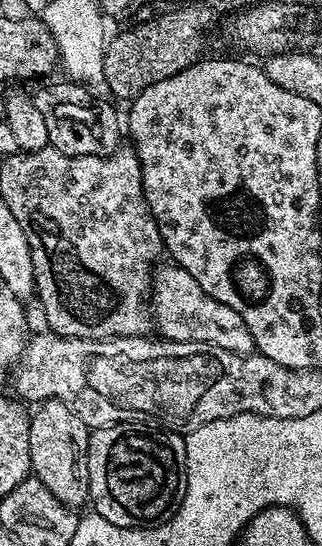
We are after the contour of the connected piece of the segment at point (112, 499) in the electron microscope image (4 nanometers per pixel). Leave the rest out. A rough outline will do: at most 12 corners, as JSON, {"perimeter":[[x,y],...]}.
{"perimeter":[[131,424],[91,432],[90,503],[122,528],[168,520],[185,439]]}

